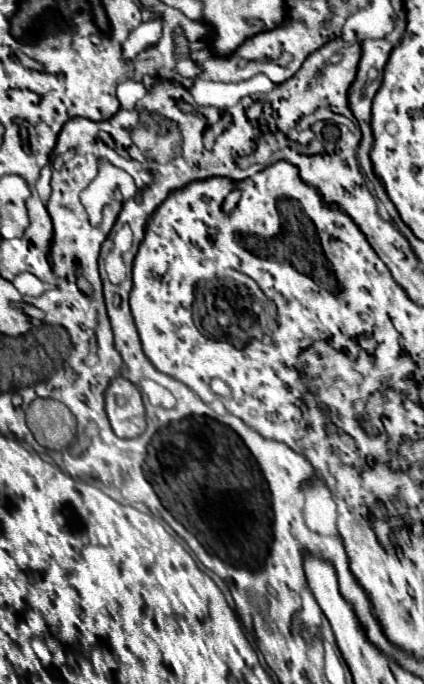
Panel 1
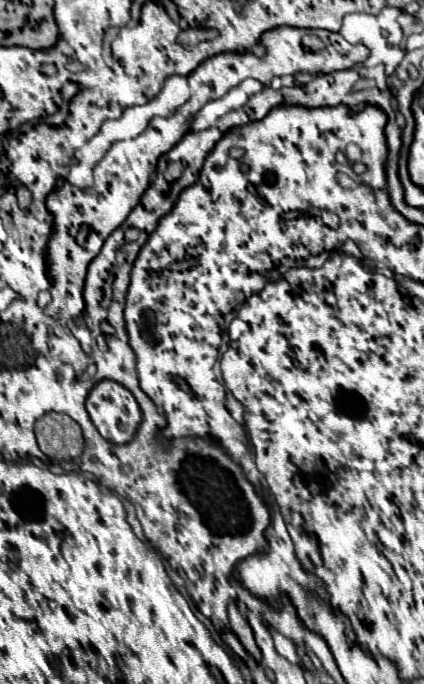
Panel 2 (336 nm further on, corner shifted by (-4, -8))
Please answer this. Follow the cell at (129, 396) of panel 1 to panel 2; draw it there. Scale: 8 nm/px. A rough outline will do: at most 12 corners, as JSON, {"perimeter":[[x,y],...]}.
{"perimeter":[[102,380],[86,410],[114,444],[132,440],[142,420],[122,384]]}

